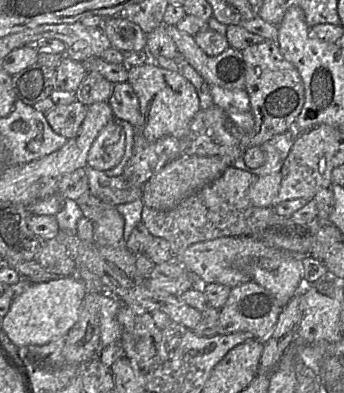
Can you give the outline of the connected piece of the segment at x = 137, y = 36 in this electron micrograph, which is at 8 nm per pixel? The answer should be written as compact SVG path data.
M120 16L105 18L101 30L114 47L122 52L141 51L146 47L146 34L135 23Z

